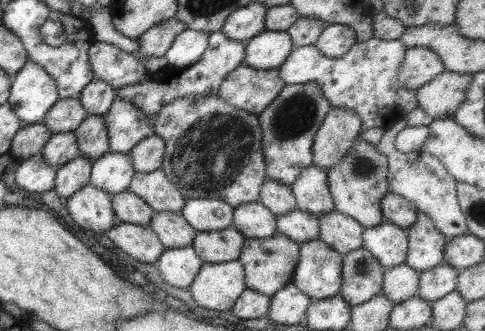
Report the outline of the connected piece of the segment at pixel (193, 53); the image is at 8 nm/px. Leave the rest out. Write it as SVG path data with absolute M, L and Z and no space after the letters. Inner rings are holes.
M185 28L180 31L165 53L170 69L182 69L196 63L207 47L208 32Z

